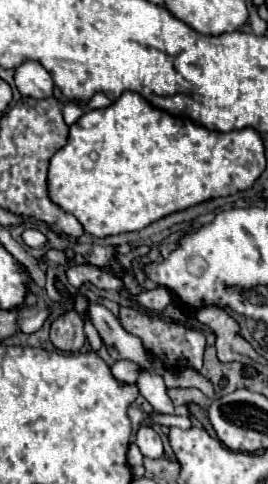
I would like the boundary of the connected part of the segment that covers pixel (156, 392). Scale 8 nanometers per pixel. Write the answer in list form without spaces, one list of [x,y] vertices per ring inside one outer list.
[[[142,370],[136,384],[138,384],[140,394],[142,396],[146,394],[146,400],[156,412],[168,415],[174,414],[174,405],[166,394],[166,386],[164,386],[162,376],[152,376],[146,370]]]

